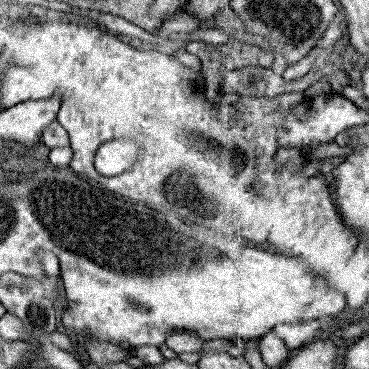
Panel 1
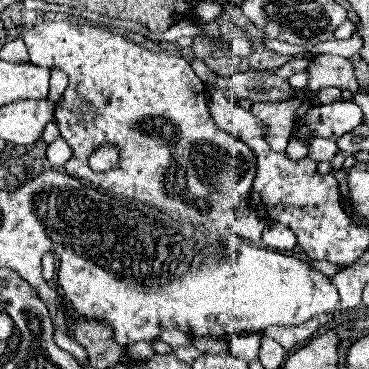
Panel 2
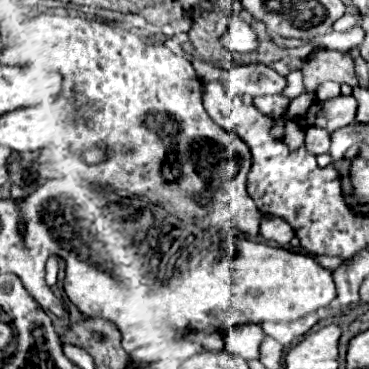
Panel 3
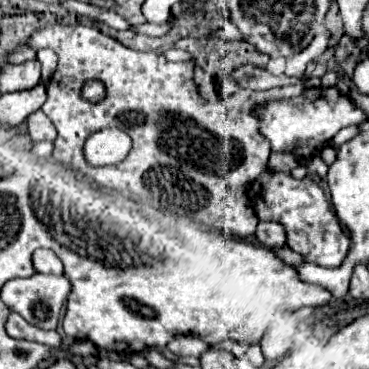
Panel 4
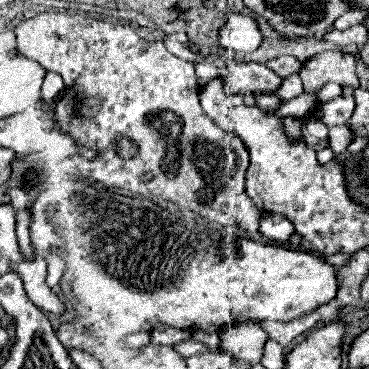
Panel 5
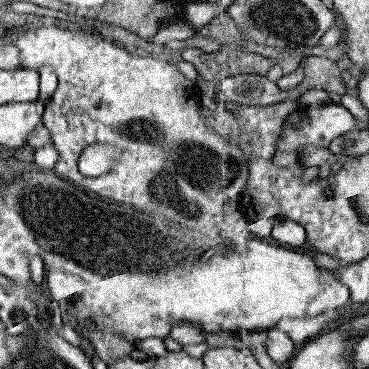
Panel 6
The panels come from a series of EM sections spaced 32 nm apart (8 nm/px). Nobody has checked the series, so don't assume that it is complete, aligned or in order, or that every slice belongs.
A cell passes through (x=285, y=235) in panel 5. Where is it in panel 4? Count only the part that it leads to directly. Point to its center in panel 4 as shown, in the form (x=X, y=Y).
(x=273, y=235)

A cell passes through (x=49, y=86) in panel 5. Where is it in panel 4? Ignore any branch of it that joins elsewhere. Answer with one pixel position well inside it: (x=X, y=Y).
(x=48, y=59)

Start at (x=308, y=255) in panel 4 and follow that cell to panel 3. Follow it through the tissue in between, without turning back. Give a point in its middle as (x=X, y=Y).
(x=284, y=183)

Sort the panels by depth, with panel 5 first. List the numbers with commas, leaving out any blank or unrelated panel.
5, 3, 2, 6, 1, 4

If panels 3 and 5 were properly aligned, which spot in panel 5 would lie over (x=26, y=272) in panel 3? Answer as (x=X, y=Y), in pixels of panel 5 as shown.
(x=27, y=274)

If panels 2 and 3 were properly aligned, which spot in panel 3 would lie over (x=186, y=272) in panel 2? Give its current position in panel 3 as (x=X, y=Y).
(x=183, y=266)

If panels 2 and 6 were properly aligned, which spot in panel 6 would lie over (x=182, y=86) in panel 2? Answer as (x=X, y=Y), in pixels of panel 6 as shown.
(x=172, y=90)

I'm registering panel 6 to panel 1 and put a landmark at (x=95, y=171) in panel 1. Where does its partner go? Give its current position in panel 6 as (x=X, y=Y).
(x=80, y=172)

